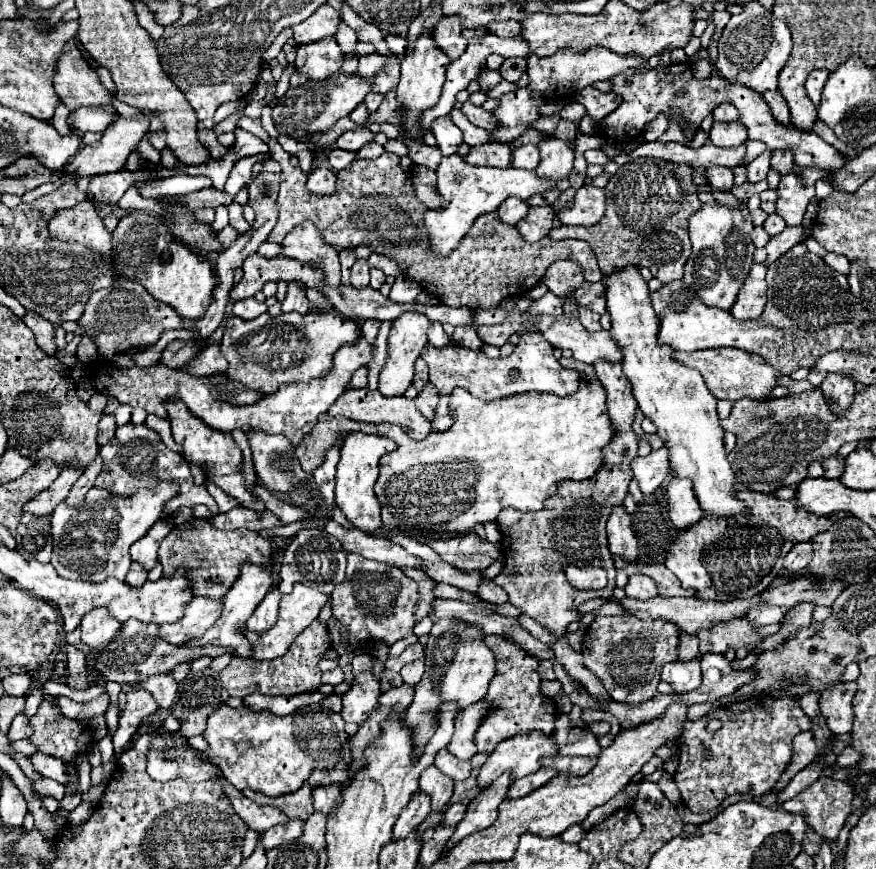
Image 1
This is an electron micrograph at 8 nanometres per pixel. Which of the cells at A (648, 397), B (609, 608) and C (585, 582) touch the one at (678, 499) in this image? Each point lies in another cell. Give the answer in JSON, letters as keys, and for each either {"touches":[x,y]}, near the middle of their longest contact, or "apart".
{"A":{"touches":[693,488]},"B":"apart","C":"apart"}

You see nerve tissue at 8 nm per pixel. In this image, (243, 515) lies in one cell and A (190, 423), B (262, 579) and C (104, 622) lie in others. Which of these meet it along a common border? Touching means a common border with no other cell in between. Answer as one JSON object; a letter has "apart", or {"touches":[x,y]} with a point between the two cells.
{"A":{"touches":[252,509]},"B":"apart","C":"apart"}

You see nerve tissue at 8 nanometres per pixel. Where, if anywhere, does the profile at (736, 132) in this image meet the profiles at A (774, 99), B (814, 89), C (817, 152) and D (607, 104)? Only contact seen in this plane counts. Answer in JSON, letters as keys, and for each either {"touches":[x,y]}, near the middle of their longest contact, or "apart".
{"A":"apart","B":"apart","C":{"touches":[744,127]},"D":"apart"}

